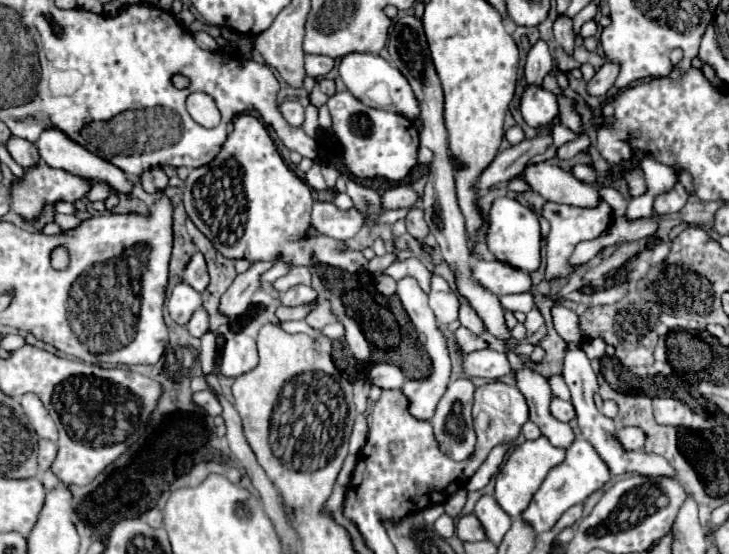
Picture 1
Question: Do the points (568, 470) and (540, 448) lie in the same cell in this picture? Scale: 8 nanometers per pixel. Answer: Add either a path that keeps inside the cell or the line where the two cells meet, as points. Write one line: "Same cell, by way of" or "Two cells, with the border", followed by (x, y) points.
Two cells, with the border (521, 518), (522, 512), (530, 505), (531, 499), (538, 491), (538, 488), (541, 487), (548, 472), (554, 466), (564, 462), (566, 449)

